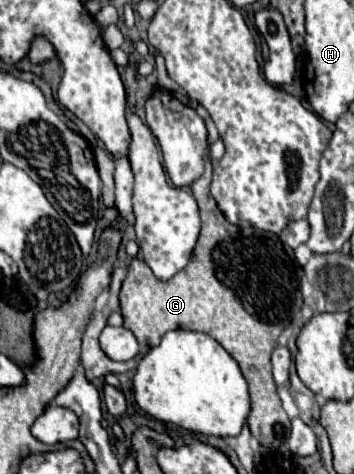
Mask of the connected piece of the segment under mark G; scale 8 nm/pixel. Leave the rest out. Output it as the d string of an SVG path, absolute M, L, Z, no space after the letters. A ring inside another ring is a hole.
M206 163L204 175L190 187L202 217L202 231L200 239L196 243L194 255L190 263L176 273L170 281L160 281L154 277L150 267L144 261L132 261L128 267L128 275L122 283L120 291L120 305L122 305L122 317L124 327L130 329L140 345L156 347L164 333L172 329L190 329L190 331L202 331L212 335L240 365L248 387L250 387L250 399L252 409L248 415L248 427L252 435L264 445L264 447L278 447L282 445L290 435L290 419L286 411L282 409L282 401L276 391L276 383L272 379L272 363L270 355L276 347L278 335L282 333L286 319L290 315L292 305L302 305L300 297L300 283L298 283L298 265L294 259L292 249L284 249L278 235L260 231L260 229L240 229L226 221L222 211L218 209L214 197L210 195L210 179L212 179L212 165ZM276 425L282 429L276 431Z

